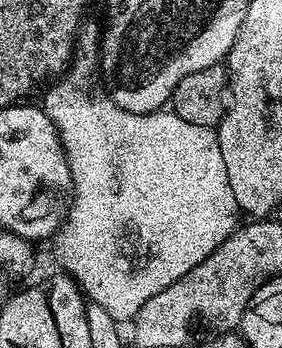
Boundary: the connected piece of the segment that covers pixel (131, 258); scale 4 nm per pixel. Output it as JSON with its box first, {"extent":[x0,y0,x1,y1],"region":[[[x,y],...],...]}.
{"extent":[42,16,238,324],"region":[[[92,16],[85,17],[76,33],[76,48],[72,51],[72,62],[68,65],[67,70],[47,87],[49,90],[44,94],[42,108],[46,112],[46,116],[50,116],[50,120],[58,128],[72,177],[72,204],[68,208],[67,218],[64,219],[64,223],[60,225],[60,229],[54,235],[56,254],[60,257],[61,264],[64,265],[61,267],[75,278],[77,286],[80,287],[87,301],[106,308],[106,312],[110,312],[110,316],[114,316],[117,322],[124,324],[136,317],[142,304],[146,304],[146,300],[158,296],[158,292],[162,292],[164,288],[170,288],[170,284],[174,284],[174,280],[182,280],[182,276],[186,276],[186,272],[190,272],[190,268],[198,268],[198,264],[202,264],[202,260],[206,260],[235,232],[238,225],[238,219],[236,219],[238,207],[234,200],[234,192],[230,192],[230,180],[226,177],[226,164],[222,161],[222,148],[218,144],[218,136],[213,127],[189,124],[188,121],[182,120],[182,116],[173,114],[167,109],[155,110],[152,114],[126,112],[126,108],[118,108],[118,104],[114,104],[111,93],[92,94],[92,89],[98,86],[96,77],[100,69],[101,33],[101,19],[98,20]]]}

